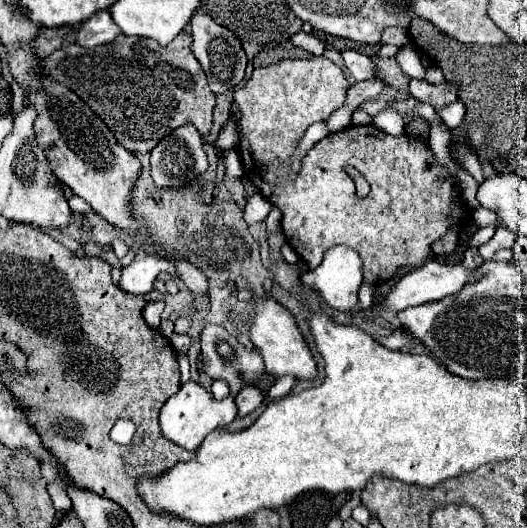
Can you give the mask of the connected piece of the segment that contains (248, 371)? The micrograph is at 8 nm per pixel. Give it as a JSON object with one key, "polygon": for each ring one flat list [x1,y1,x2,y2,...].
{"polygon":[[205,324,201,330,201,354,203,354,203,370,211,376,211,378,223,378,227,380,231,394,237,396,237,392,247,386,253,384,263,372,265,372,265,364,263,358,257,350,245,350,235,336,231,336,223,326,217,324]]}

